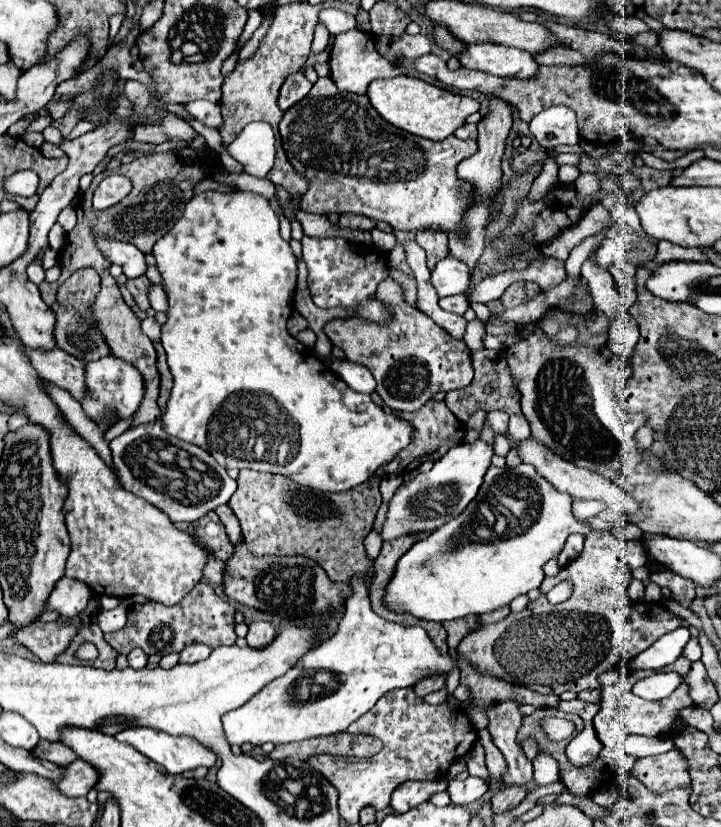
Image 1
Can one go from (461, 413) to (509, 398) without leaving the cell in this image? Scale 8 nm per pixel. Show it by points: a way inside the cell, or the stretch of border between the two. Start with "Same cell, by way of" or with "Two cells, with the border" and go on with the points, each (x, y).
Same cell, by way of (462, 409), (490, 406)

